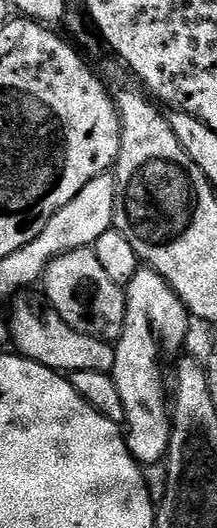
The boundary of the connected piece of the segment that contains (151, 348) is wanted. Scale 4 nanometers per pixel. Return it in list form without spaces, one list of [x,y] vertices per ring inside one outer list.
[[[139,267],[124,292],[124,331],[114,345],[116,363],[112,376],[120,399],[124,399],[126,446],[139,465],[149,467],[159,464],[170,449],[172,413],[168,408],[168,385],[162,382],[162,356],[181,351],[192,318],[173,287],[152,268]]]

